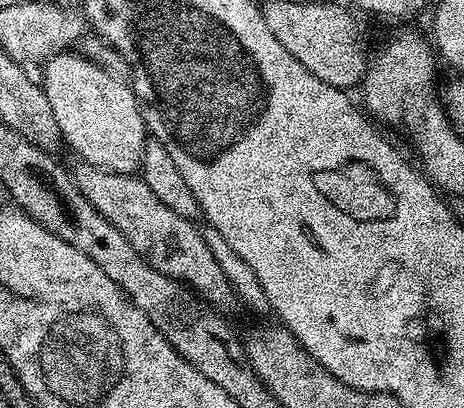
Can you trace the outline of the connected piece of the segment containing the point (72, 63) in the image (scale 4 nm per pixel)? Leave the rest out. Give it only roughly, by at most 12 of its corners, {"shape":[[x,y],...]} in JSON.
{"shape":[[74,51],[40,84],[81,160],[137,174],[148,140],[133,88]]}

